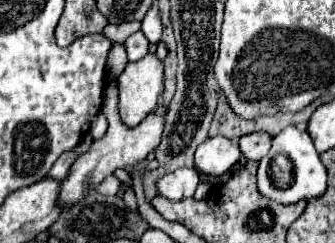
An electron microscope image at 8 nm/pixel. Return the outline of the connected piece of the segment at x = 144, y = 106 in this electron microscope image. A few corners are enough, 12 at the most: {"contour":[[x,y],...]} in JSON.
{"contour":[[129,62],[107,84],[119,92],[119,118],[135,128],[159,106],[163,62]]}

